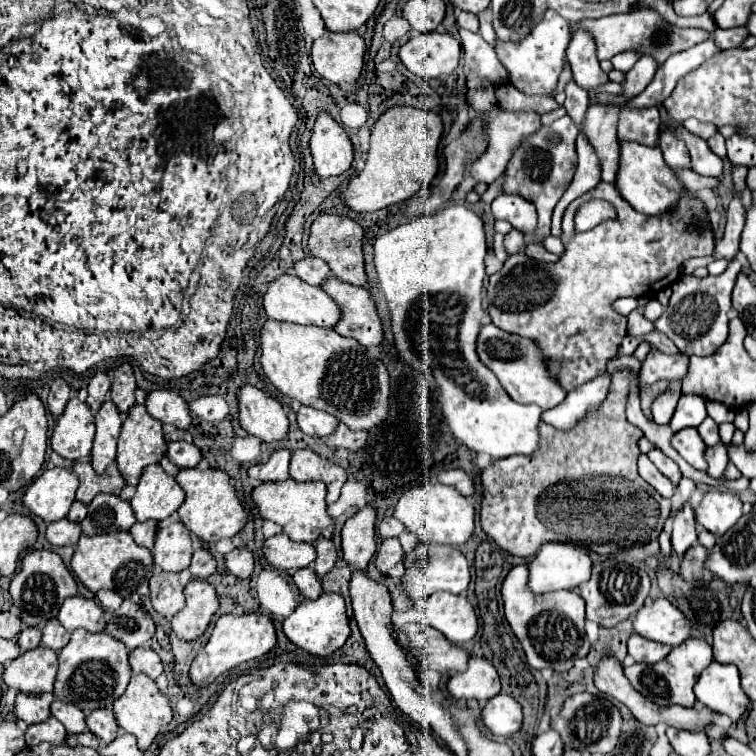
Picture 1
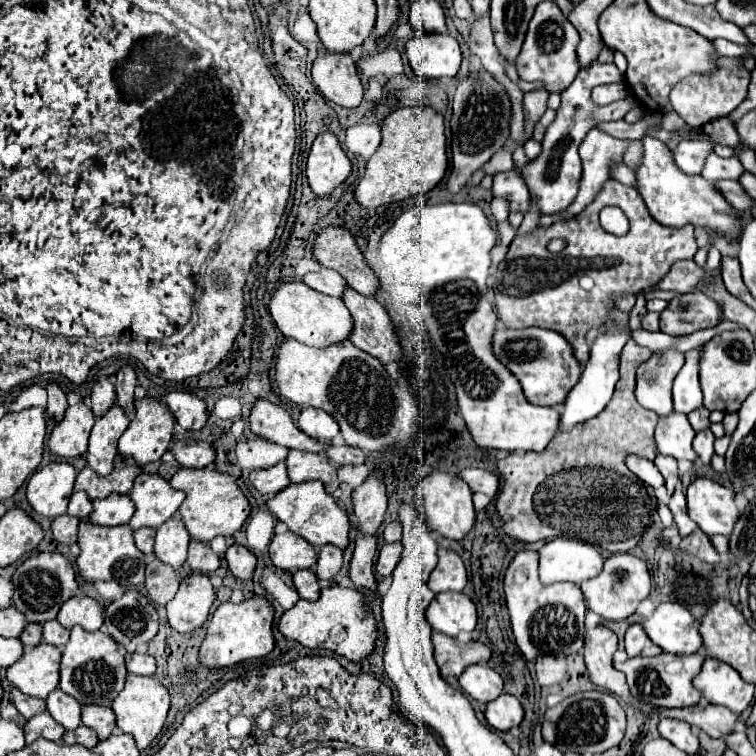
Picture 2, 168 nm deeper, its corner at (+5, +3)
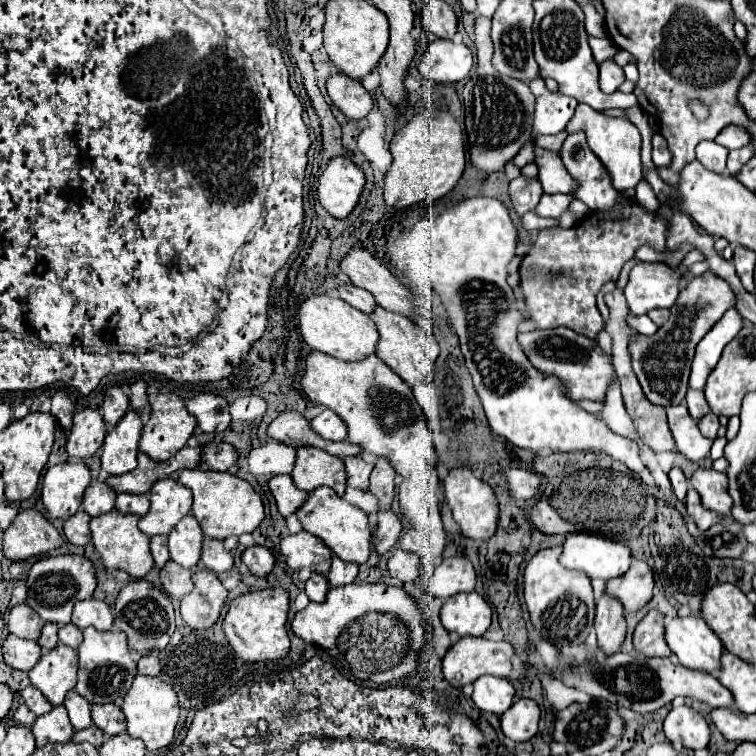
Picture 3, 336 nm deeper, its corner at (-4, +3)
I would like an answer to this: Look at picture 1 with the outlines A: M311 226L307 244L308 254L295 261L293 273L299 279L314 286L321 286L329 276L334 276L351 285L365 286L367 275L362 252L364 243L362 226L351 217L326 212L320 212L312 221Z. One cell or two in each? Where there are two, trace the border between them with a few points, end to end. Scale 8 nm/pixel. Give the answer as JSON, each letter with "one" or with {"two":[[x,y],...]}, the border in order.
{"A":{"two":[[307,254],[318,256],[327,265],[329,275]]}}

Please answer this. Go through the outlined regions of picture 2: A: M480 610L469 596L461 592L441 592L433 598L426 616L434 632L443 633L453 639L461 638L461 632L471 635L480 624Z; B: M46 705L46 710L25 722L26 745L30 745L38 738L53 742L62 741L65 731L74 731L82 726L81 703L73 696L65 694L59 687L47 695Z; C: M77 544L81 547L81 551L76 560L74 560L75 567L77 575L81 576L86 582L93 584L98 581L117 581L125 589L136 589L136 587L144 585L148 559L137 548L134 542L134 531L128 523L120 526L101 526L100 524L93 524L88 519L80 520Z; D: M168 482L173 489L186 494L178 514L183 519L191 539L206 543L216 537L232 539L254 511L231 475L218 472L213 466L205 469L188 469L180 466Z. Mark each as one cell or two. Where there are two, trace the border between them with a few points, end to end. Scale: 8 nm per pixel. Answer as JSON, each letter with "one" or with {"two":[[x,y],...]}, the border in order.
{"A":"one","B":{"two":[[46,709],[56,720],[66,730]]},"C":"one","D":"one"}

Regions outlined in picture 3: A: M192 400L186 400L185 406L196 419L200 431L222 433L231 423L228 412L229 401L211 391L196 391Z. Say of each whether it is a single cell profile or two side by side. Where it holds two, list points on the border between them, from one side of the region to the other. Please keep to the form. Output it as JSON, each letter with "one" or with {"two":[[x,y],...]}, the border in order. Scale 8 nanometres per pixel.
{"A":"one"}

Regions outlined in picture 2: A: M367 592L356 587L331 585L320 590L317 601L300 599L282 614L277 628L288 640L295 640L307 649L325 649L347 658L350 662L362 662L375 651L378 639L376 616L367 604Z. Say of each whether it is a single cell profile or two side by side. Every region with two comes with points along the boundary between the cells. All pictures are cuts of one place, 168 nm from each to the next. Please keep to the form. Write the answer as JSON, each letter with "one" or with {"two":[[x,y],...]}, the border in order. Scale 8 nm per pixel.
{"A":"one"}

